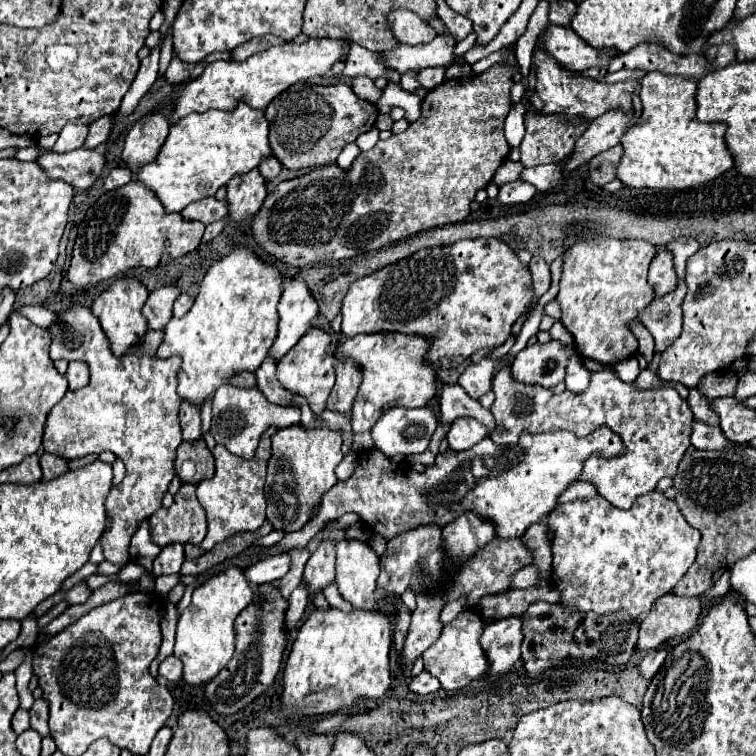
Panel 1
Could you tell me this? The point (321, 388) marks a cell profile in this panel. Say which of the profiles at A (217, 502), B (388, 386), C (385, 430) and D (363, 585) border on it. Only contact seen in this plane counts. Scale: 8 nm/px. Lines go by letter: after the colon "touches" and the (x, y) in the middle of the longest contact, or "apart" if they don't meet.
A: apart
B: touches (333, 353)
C: apart
D: apart

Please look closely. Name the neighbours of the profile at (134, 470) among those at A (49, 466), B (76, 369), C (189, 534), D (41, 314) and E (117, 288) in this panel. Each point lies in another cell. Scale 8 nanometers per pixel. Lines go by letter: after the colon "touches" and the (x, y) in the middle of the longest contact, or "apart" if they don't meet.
A: touches (57, 454)
B: touches (89, 374)
C: touches (153, 512)
D: touches (53, 322)
E: touches (105, 334)

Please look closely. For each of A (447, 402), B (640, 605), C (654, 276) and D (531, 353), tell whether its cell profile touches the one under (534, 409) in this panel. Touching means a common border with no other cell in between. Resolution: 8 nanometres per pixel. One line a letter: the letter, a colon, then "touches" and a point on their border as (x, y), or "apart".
A: touches (495, 421)
B: touches (619, 506)
C: apart
D: touches (525, 382)

